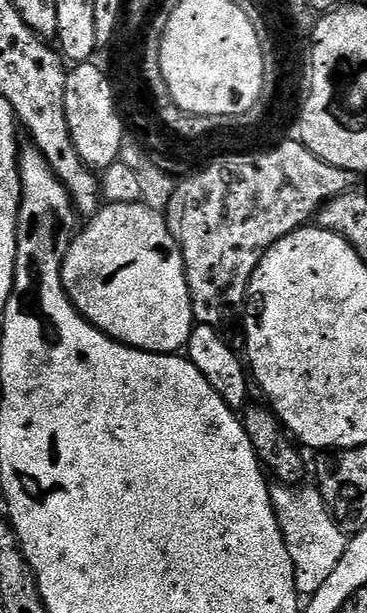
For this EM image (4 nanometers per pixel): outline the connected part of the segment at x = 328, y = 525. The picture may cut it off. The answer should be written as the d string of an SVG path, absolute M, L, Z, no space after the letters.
M279 483L268 492L274 507L275 522L292 567L296 592L303 597L314 596L326 582L343 557L348 538L336 524L322 494L315 488L303 489L301 485Z

